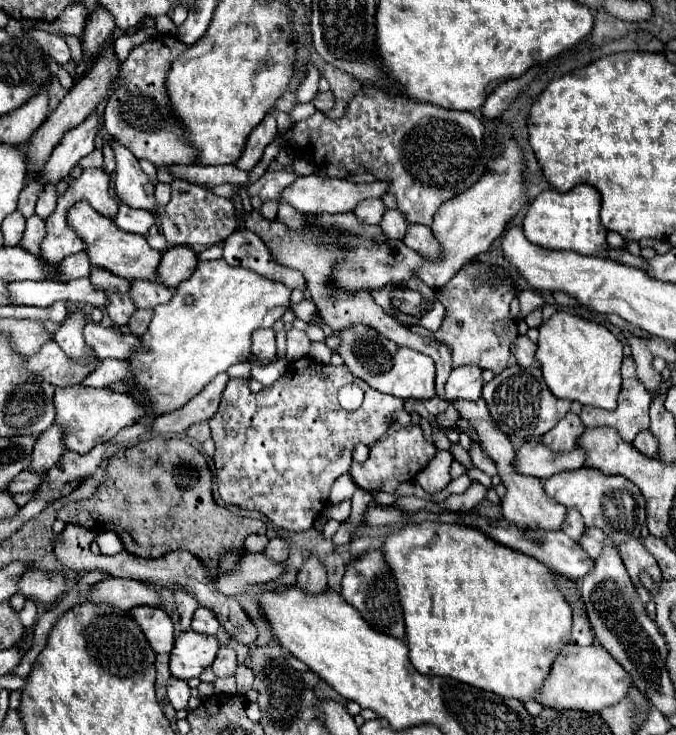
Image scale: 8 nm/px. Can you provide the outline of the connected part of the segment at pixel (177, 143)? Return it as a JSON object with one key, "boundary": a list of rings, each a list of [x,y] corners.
{"boundary":[[[170,35],[150,39],[134,47],[120,67],[120,85],[116,93],[108,97],[104,109],[104,129],[120,145],[130,149],[136,159],[146,159],[156,167],[198,163],[198,151],[190,141],[186,141],[186,129],[172,111],[166,91],[166,75],[172,61],[186,49],[188,47],[180,39]]]}

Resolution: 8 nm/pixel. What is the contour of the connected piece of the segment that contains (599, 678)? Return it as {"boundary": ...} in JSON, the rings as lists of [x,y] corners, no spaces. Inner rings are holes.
{"boundary":[[[566,645],[556,657],[552,671],[540,689],[538,701],[544,707],[558,709],[588,709],[590,713],[602,711],[604,707],[616,705],[628,695],[628,689],[634,685],[630,673],[602,647],[602,645]]]}

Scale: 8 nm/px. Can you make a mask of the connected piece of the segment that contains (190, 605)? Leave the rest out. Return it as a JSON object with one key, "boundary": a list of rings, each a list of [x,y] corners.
{"boundary":[[[182,589],[174,591],[174,601],[176,601],[178,613],[180,613],[180,629],[188,631],[190,621],[192,621],[192,613],[198,609],[198,603],[188,593],[182,593]]]}

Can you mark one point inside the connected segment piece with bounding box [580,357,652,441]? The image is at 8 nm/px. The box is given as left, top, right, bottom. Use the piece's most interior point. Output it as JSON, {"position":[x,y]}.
{"position":[630,417]}

